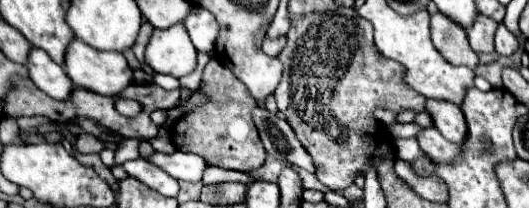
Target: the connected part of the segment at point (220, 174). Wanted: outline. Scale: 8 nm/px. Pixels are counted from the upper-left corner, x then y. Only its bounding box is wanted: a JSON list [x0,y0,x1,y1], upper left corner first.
[203,167,253,183]

